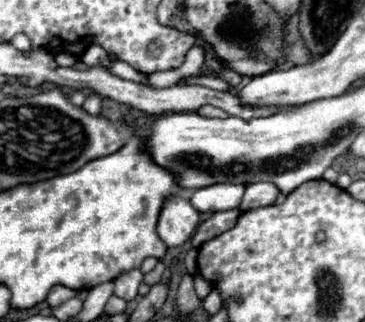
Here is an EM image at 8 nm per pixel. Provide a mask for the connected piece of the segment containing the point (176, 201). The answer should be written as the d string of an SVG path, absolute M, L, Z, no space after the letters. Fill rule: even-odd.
M170 195L160 209L156 231L168 247L178 247L192 237L200 223L200 213L186 195Z

